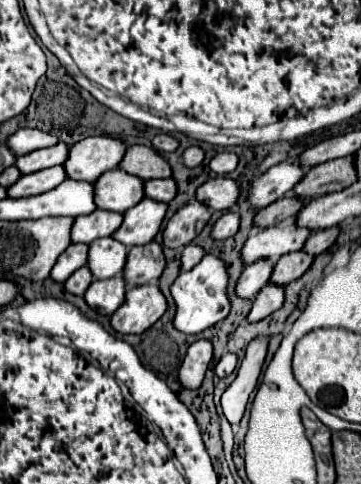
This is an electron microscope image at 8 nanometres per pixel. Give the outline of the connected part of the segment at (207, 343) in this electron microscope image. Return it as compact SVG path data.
M198 339L188 347L188 353L180 367L180 381L188 389L200 387L204 373L208 369L208 363L212 359L212 341L210 339Z

